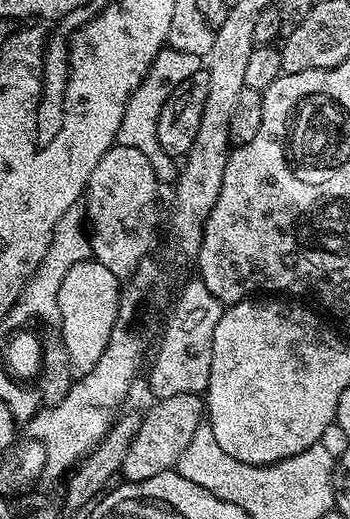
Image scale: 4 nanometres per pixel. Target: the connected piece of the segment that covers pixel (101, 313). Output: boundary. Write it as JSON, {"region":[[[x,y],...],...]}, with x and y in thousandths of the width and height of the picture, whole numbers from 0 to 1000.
{"region":[[[269,497],[223,503],[186,526],[160,565],[160,588],[174,630],[169,645],[191,676],[203,723],[214,734],[254,723],[277,707],[340,607],[343,570],[346,539]]]}

